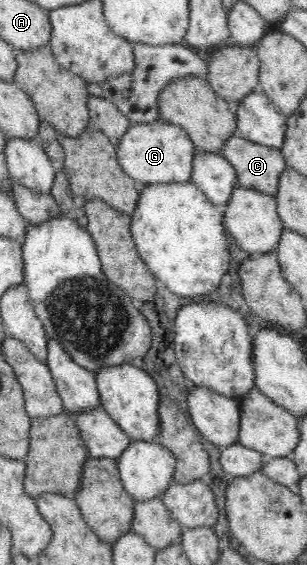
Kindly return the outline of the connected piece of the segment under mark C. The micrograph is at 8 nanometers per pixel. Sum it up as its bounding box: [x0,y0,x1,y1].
[220,134,288,197]

